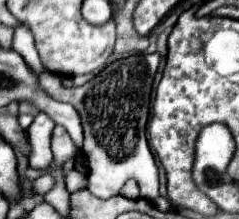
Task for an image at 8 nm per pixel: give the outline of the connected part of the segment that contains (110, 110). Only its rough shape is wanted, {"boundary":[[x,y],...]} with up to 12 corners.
{"boundary":[[159,53],[109,63],[81,87],[39,83],[81,115],[87,189],[129,179],[159,197],[145,139]]}

